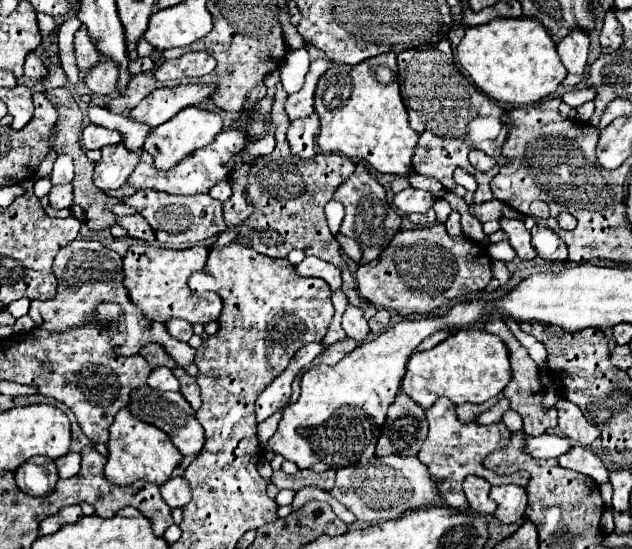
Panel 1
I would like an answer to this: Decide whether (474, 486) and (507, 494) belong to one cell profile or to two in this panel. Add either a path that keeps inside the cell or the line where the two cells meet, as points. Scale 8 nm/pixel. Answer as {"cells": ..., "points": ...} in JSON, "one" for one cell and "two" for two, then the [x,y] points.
{"cells":"two","points":[[491,487],[490,496],[497,503],[496,512],[491,516]]}

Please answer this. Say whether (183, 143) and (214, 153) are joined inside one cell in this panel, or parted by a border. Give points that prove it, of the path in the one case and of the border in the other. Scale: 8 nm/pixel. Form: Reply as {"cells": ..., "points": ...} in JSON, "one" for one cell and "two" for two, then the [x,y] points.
{"cells":"two","points":[[172,169],[187,156],[192,156],[198,149],[210,145],[218,136],[218,133],[221,133],[223,130]]}

